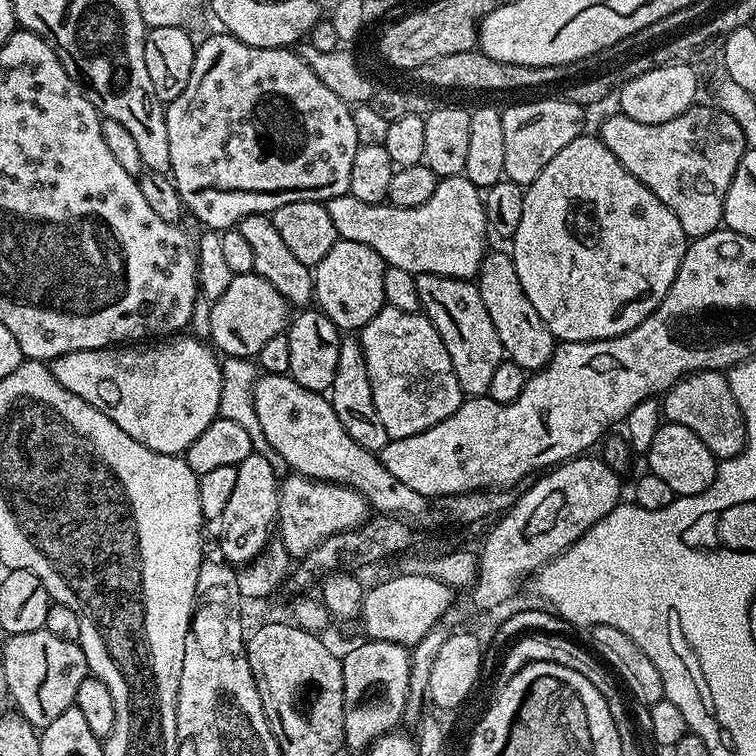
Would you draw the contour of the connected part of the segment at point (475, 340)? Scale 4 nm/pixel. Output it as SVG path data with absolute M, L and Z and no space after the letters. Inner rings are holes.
M429 272L419 273L416 285L423 315L427 316L434 330L438 330L442 346L446 346L446 354L450 354L458 386L464 391L465 397L488 395L494 370L498 370L506 357L498 330L494 330L494 322L490 322L490 314L486 314L479 287L472 280L459 280Z

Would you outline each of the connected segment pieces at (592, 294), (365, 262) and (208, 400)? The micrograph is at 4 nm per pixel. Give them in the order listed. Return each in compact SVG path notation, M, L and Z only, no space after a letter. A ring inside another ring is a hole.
M581 134L570 142L570 146L562 146L550 162L546 162L546 170L534 178L534 182L524 188L524 201L522 202L522 222L518 222L518 230L510 241L510 255L514 262L514 270L518 270L518 282L522 282L522 290L526 290L526 298L530 298L530 303L534 310L546 322L546 326L551 330L553 336L560 342L590 342L591 340L613 340L615 336L626 334L638 326L652 311L660 305L662 298L666 298L666 290L674 282L678 274L678 266L684 257L686 247L686 237L682 226L678 226L678 218L658 198L654 193L642 186L622 162L609 148L601 142L599 135Z
M337 239L336 244L330 246L330 254L326 254L326 258L322 258L322 262L314 266L314 300L319 311L326 313L330 322L334 322L336 327L345 333L352 334L366 327L370 318L374 318L374 314L378 314L386 307L382 288L385 278L386 265L378 250L370 250L370 246L362 246L362 242Z
M173 334L147 346L113 346L62 354L51 361L50 367L63 388L78 394L94 410L102 410L134 442L142 442L142 446L158 454L178 456L187 452L190 442L219 417L223 382L220 363L217 353L203 339Z

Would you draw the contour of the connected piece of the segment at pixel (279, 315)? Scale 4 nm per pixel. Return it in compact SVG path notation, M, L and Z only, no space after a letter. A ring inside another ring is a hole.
M250 271L241 276L233 276L226 294L211 301L210 340L225 357L242 356L254 358L266 346L274 334L285 334L290 323L290 305L266 278Z

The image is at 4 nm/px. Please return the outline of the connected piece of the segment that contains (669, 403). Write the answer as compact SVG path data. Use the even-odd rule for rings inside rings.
M723 371L692 372L688 376L683 376L673 388L663 393L662 416L667 423L694 430L694 434L698 434L698 438L706 442L717 461L734 458L748 441L744 415Z

